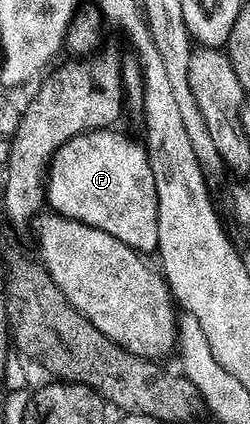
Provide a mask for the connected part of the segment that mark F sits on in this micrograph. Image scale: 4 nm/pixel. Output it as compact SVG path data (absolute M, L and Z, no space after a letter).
M90 131L67 143L53 157L47 174L47 205L54 214L82 221L93 229L111 234L125 245L146 251L158 244L157 232L157 175L151 153L118 131Z

